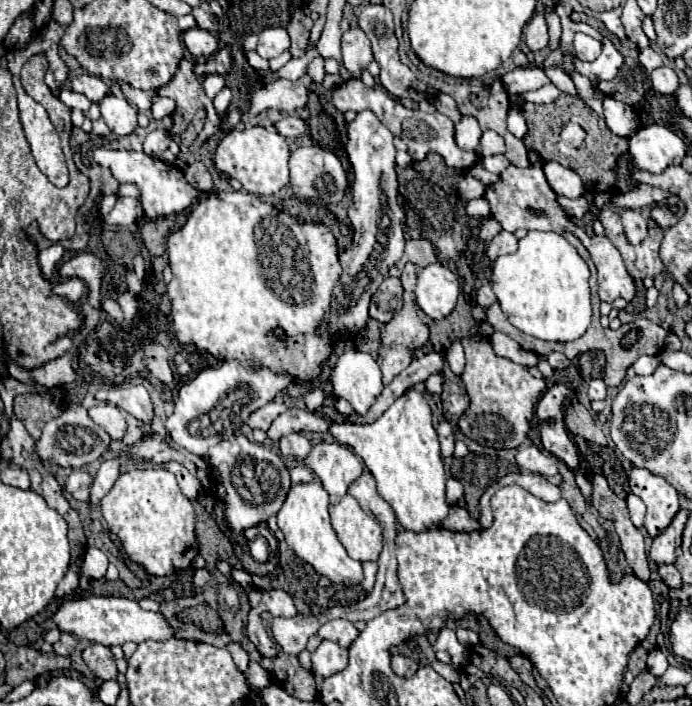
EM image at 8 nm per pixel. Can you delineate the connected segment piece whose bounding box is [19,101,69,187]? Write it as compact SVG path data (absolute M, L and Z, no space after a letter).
M23 101L19 103L19 117L25 131L25 137L31 145L37 167L49 177L55 187L65 187L67 165L61 151L61 139L55 127L51 125L47 113L23 113Z

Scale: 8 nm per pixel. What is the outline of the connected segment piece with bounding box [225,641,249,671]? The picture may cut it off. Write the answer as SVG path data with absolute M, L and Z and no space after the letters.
M231 641L231 643L225 645L225 649L231 653L237 669L239 669L239 671L245 671L245 669L247 669L247 663L249 663L249 655L247 655L247 651L241 647L241 643Z

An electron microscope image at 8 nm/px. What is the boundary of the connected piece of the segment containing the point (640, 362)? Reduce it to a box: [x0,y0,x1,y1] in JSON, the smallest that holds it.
[633,355,661,375]

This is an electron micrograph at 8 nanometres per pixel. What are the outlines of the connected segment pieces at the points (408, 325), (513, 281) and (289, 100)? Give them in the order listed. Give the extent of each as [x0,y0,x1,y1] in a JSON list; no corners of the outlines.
[[377,263,429,385],[491,231,591,341],[251,75,311,113]]

